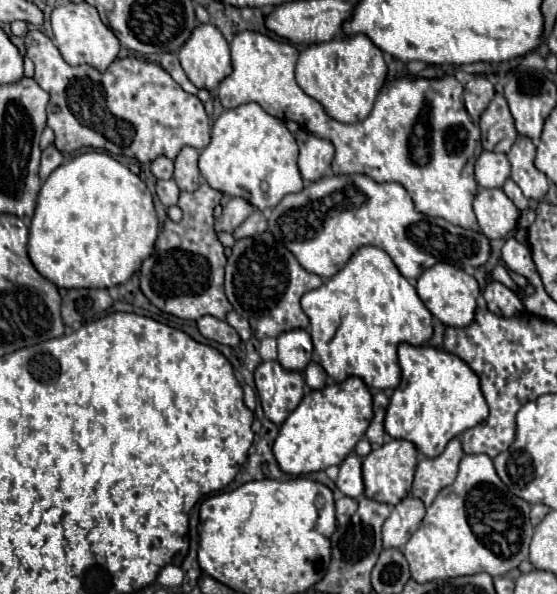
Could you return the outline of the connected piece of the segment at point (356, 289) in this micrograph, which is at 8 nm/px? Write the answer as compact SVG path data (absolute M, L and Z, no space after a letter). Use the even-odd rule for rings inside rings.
M374 246L360 248L336 276L326 280L320 288L306 292L302 296L302 310L310 318L310 332L318 332L318 336L314 334L314 352L318 356L318 362L336 382L358 376L368 388L395 389L400 382L398 344L406 342L412 346L422 346L432 338L432 314L418 298L416 288L398 272L390 256ZM320 332L334 332L334 336L328 342L322 342Z

